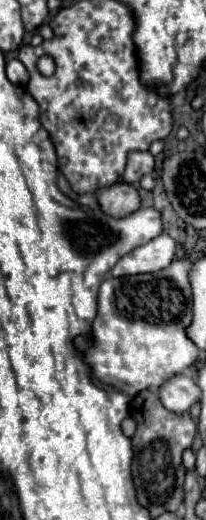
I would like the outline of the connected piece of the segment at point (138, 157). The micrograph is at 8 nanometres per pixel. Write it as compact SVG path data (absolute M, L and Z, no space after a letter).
M132 152L128 156L126 172L124 172L124 182L128 184L138 184L144 174L150 174L154 170L154 156L150 152Z

